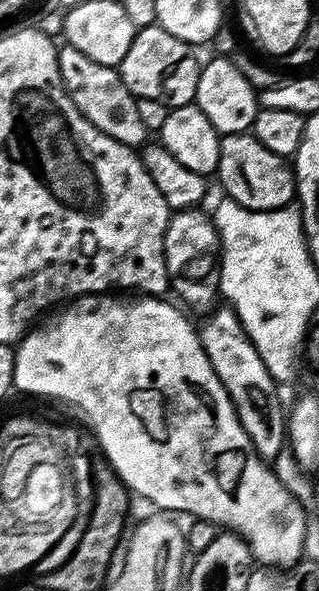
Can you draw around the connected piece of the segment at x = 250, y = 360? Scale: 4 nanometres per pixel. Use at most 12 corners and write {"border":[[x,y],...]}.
{"border":[[229,306],[200,343],[261,458],[286,446],[278,384]]}

